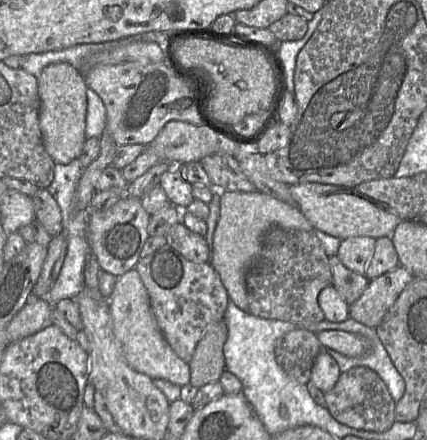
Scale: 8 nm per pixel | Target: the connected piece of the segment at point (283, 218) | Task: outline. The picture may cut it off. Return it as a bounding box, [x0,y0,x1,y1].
[209,192,314,311]

